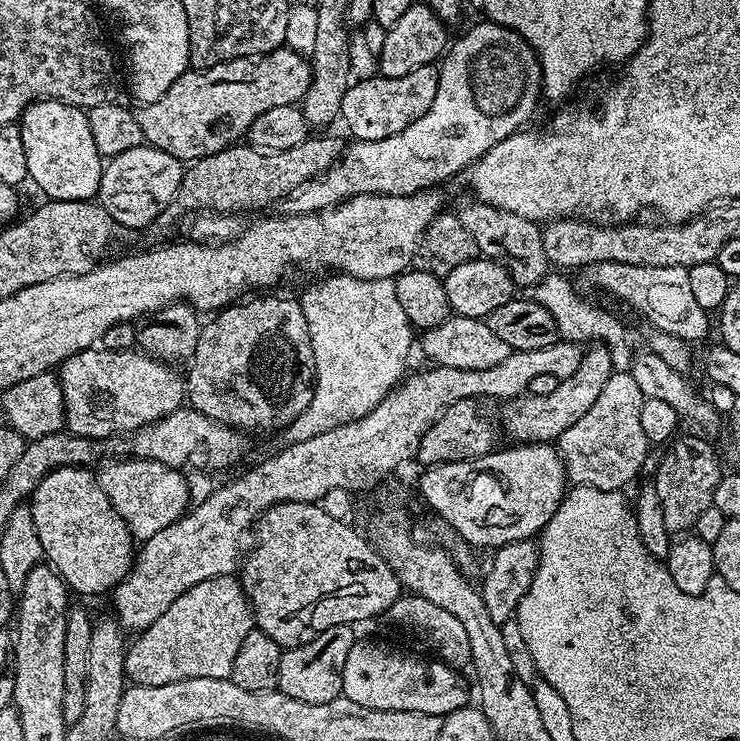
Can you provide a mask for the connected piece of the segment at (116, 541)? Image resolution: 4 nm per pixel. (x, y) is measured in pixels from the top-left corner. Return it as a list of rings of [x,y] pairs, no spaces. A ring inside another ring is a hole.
[[[59,468],[35,481],[30,492],[32,517],[38,530],[38,542],[42,542],[44,560],[56,569],[69,589],[80,596],[96,596],[99,592],[111,593],[116,585],[127,578],[134,563],[132,532],[106,498],[100,488],[99,479],[90,473],[88,468]]]

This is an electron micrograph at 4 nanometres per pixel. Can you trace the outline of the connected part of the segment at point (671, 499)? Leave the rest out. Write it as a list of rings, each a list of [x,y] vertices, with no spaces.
[[[682,436],[671,441],[667,449],[669,452],[661,458],[656,468],[654,481],[658,502],[662,502],[662,518],[666,521],[669,534],[684,534],[695,529],[702,510],[712,507],[714,489],[722,475],[720,456],[712,449],[710,441],[700,436]]]

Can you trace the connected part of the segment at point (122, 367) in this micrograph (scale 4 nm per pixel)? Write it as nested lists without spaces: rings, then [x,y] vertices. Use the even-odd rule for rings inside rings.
[[[93,346],[66,358],[58,375],[64,399],[67,431],[92,440],[107,441],[121,434],[137,432],[169,416],[186,400],[186,380],[169,365],[153,360],[139,351],[107,352]]]

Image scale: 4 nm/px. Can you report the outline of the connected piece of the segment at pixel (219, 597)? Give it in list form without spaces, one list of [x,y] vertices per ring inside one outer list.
[[[235,575],[215,576],[190,586],[170,605],[170,610],[127,645],[124,675],[133,685],[166,686],[186,678],[227,680],[234,670],[234,658],[246,634],[254,630],[252,609]]]

